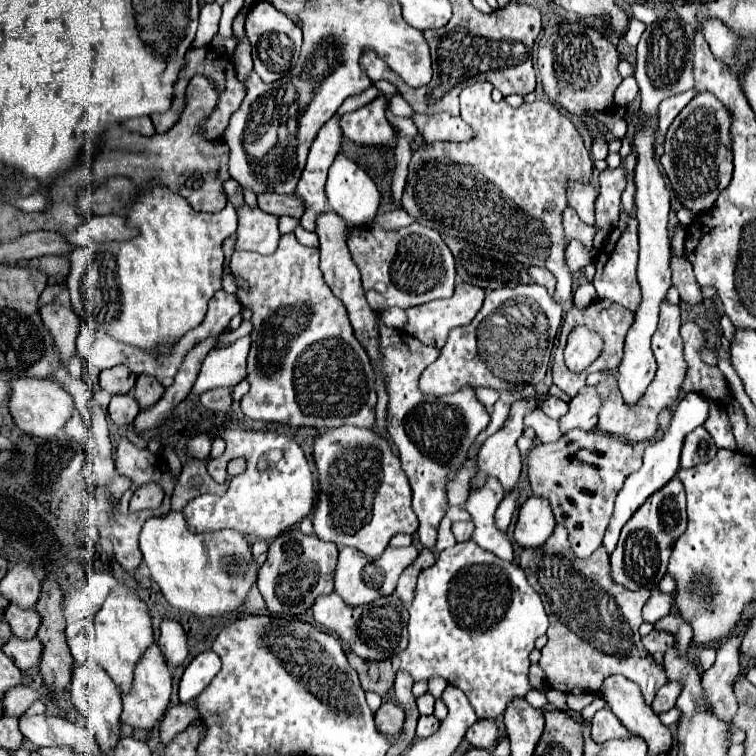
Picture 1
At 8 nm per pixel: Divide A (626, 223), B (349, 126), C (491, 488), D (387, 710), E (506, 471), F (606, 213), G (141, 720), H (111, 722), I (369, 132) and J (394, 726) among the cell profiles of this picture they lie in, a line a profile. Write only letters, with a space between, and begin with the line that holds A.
A
B I
C
D J
E
F
G
H

